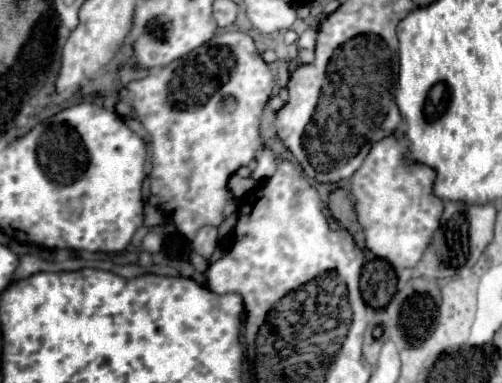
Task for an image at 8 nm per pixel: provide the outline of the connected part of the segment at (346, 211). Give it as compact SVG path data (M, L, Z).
M336 189L336 191L332 191L332 193L330 193L328 209L332 211L332 217L340 223L340 227L352 233L352 237L354 237L356 245L358 245L362 251L366 251L366 247L364 247L362 227L360 227L360 223L358 223L358 219L356 219L354 205L352 205L352 201L348 199L348 195L346 195L346 191L344 191L344 189Z

